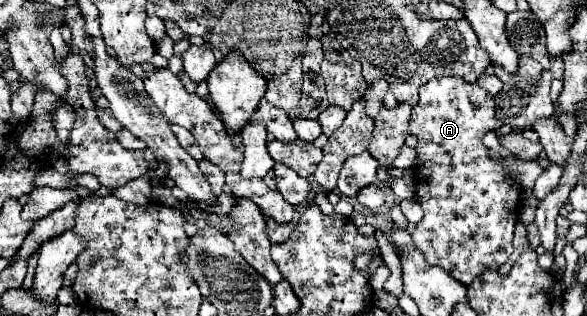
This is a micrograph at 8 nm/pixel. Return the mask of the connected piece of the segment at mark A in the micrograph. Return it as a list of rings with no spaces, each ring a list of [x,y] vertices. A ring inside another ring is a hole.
[[[435,77],[425,83],[419,89],[419,103],[411,113],[411,133],[419,141],[415,167],[417,201],[423,209],[423,219],[415,225],[413,241],[429,265],[445,269],[463,285],[469,285],[485,269],[499,269],[513,253],[511,241],[521,203],[521,187],[509,175],[507,167],[491,161],[487,155],[481,139],[495,127],[501,127],[501,121],[495,117],[493,97],[477,83],[465,83],[457,77]]]

